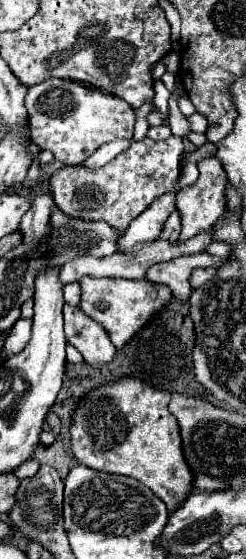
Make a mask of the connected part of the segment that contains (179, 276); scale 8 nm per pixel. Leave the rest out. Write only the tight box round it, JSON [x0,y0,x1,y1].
[148,253,230,299]

